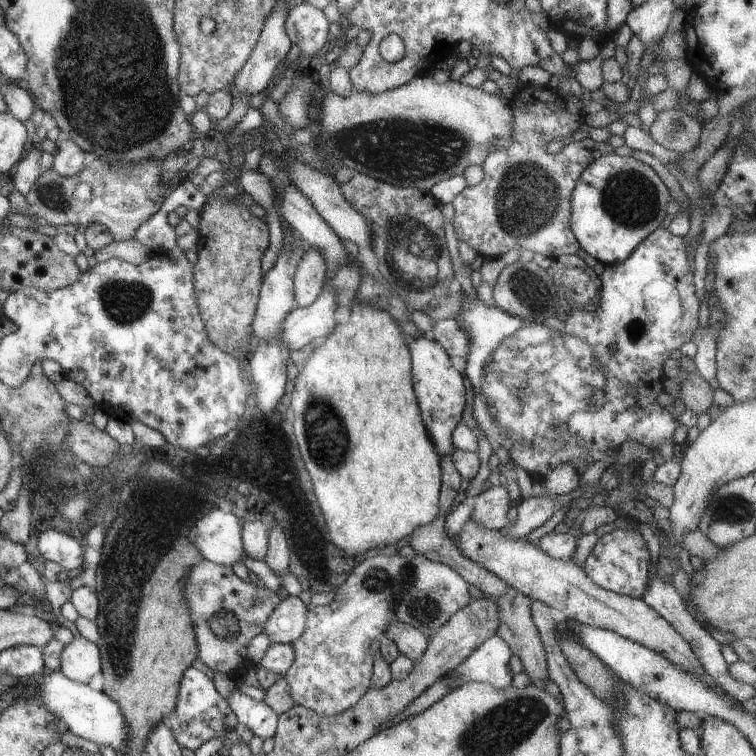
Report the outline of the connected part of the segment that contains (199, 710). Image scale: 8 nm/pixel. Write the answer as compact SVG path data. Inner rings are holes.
M189 666L181 676L175 709L160 721L173 736L177 745L195 751L201 744L213 738L229 740L238 723L228 708L226 699L215 689L211 678Z

